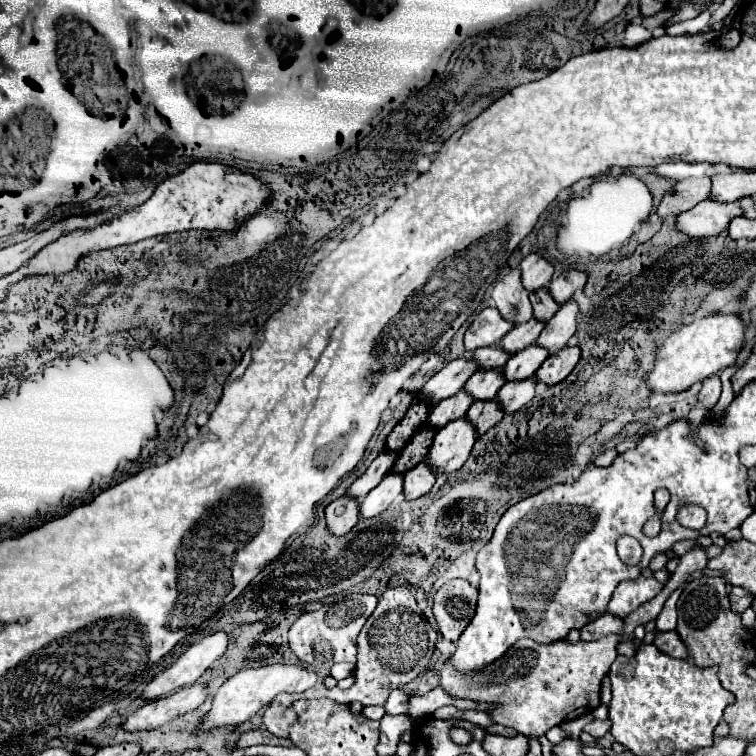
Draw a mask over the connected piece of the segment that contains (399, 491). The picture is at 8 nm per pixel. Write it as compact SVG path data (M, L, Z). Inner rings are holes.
M388 473L382 479L382 483L364 497L364 501L360 505L360 515L366 519L380 515L403 494L403 483L404 475L402 473Z

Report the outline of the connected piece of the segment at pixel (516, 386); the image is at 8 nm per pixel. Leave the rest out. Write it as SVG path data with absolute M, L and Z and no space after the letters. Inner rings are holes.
M528 377L522 381L508 381L496 395L498 401L506 405L506 413L514 413L516 409L520 409L520 403L524 403L524 399L534 399L536 383L538 383L536 377Z

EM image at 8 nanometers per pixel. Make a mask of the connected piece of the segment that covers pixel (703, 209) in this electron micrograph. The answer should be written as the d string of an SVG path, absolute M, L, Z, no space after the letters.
M706 199L694 209L678 215L678 229L690 237L712 237L728 229L734 217L744 215L738 203L718 203Z

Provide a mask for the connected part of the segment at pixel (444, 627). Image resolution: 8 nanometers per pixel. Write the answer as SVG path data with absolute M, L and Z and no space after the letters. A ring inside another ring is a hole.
M452 579L444 583L434 597L434 617L440 633L448 641L458 641L476 611L476 587L466 579Z

